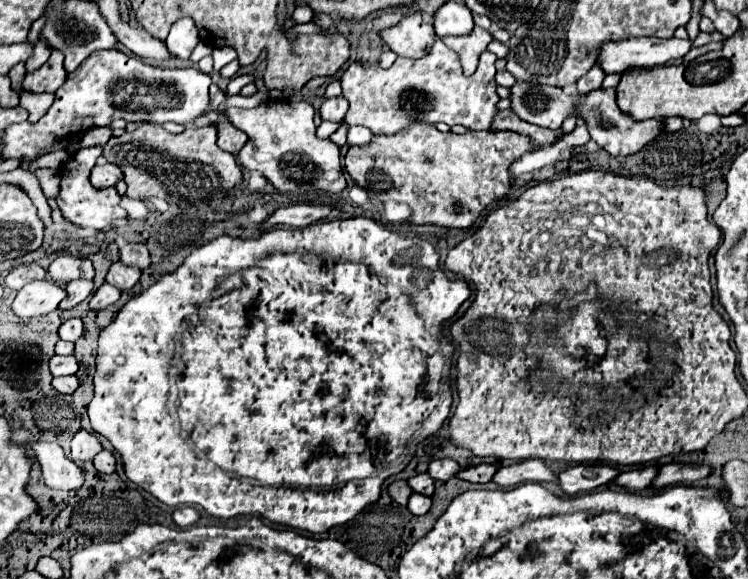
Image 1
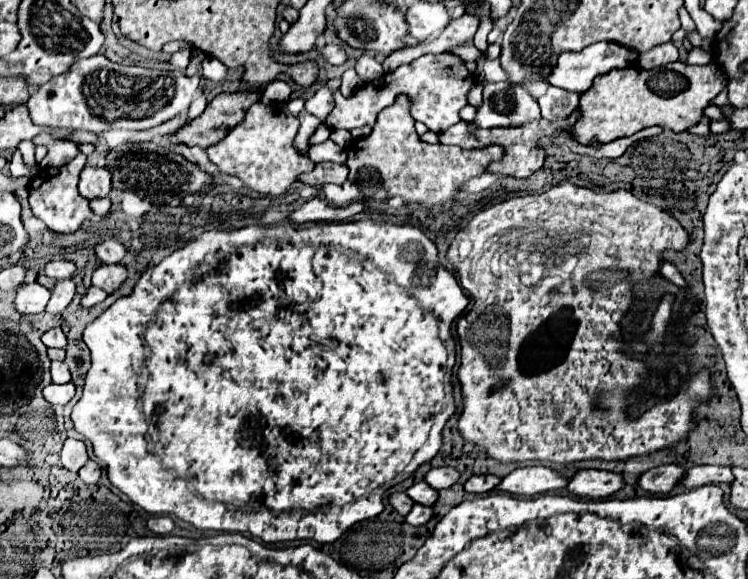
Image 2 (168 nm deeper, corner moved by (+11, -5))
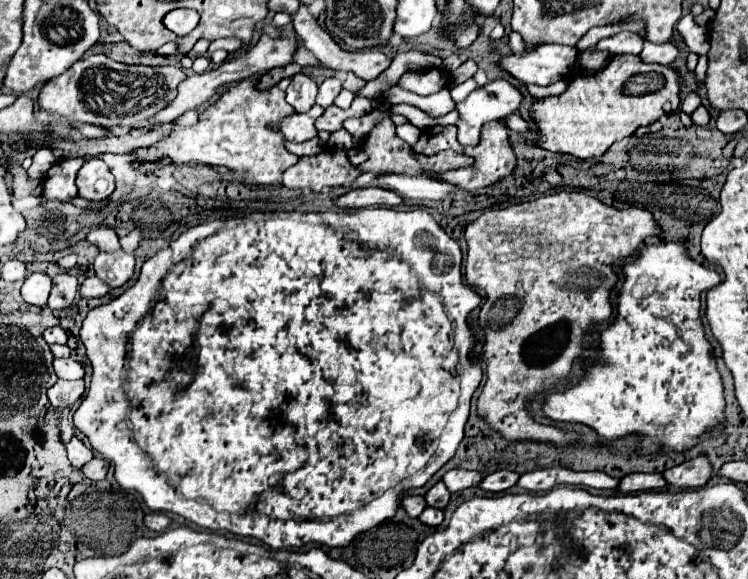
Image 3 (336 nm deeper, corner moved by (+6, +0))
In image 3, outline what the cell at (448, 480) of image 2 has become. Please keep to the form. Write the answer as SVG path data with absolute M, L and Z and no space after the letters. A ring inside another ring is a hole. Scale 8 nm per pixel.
M451 469L443 475L443 483L447 485L447 489L451 493L459 493L467 487L473 487L473 485L479 485L481 477L477 471L467 471L467 469Z

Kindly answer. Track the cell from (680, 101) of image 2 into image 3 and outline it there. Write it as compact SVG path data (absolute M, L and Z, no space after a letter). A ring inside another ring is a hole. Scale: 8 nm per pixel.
M613 55L611 61L607 63L605 69L591 73L591 75L581 75L569 81L569 87L565 93L559 97L545 97L539 99L533 105L533 119L537 123L537 137L533 139L541 147L553 153L571 153L581 159L591 159L603 155L615 141L621 141L623 137L633 135L633 131L641 125L651 125L659 121L665 115L671 115L677 111L681 103L681 89L683 89L683 75L677 67L671 65L651 65L641 61L639 55L629 55L629 57L619 57ZM625 85L637 85L643 87L641 93L625 93Z

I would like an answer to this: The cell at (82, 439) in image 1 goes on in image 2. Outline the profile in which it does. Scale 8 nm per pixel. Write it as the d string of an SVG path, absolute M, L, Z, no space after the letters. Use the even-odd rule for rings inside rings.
M68 438L64 442L64 448L60 452L62 458L62 466L70 472L78 472L86 462L88 462L88 454L86 454L86 446L80 440Z

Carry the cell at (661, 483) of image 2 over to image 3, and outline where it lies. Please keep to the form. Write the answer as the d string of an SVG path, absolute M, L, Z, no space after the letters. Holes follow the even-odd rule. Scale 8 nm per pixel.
M695 457L689 461L683 461L681 465L675 465L667 471L663 471L663 477L667 485L679 487L679 489L693 489L707 483L711 475L711 465L705 457Z

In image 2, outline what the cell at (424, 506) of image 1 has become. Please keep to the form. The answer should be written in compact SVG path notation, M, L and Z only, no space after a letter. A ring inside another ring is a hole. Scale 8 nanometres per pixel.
M414 504L410 514L406 516L406 522L412 526L422 526L422 524L428 524L430 518L432 518L432 508L422 506L422 504Z

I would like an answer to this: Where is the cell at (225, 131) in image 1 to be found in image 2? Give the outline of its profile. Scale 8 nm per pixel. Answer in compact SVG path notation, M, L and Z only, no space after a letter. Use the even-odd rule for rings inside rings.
M244 90L234 94L218 94L206 110L184 128L170 136L170 144L186 146L210 146L228 134L238 122L244 120L246 110L256 104L262 96L262 90Z

